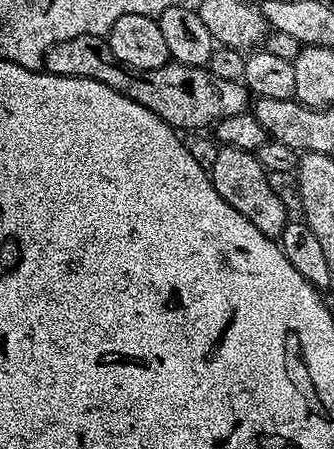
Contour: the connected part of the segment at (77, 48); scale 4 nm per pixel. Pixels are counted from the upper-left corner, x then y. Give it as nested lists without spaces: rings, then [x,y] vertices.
[[[83,34],[54,44],[46,52],[43,69],[58,76],[98,80],[98,84],[106,84],[122,92],[122,96],[142,104],[142,108],[150,108],[154,116],[177,132],[203,131],[228,116],[245,113],[250,106],[250,91],[243,81],[223,79],[209,68],[187,66],[171,60],[162,68],[132,70],[120,63],[118,56],[114,56],[107,41],[99,34]]]

